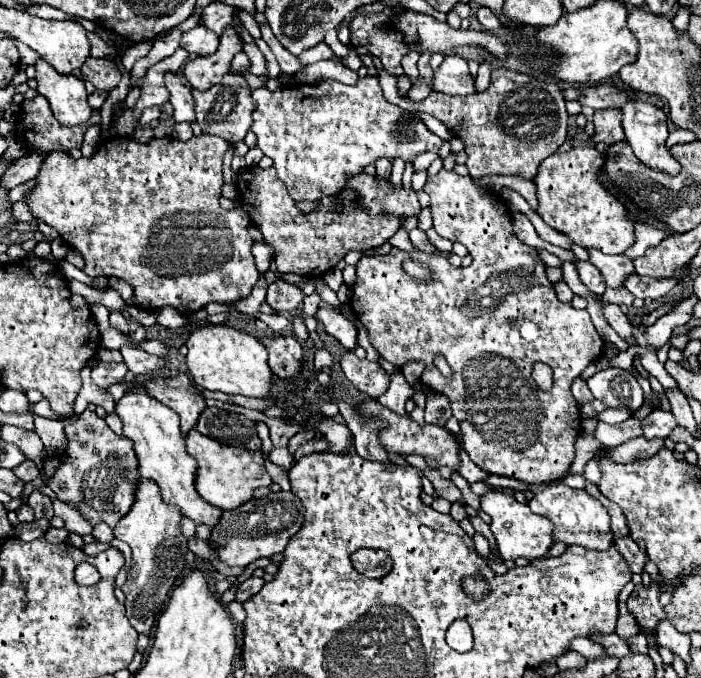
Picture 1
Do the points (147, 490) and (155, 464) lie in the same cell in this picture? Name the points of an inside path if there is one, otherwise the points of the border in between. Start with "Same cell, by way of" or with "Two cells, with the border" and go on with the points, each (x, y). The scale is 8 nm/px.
Two cells, with the border (139, 476), (156, 481), (160, 486), (164, 501), (177, 505), (184, 514), (184, 517)

